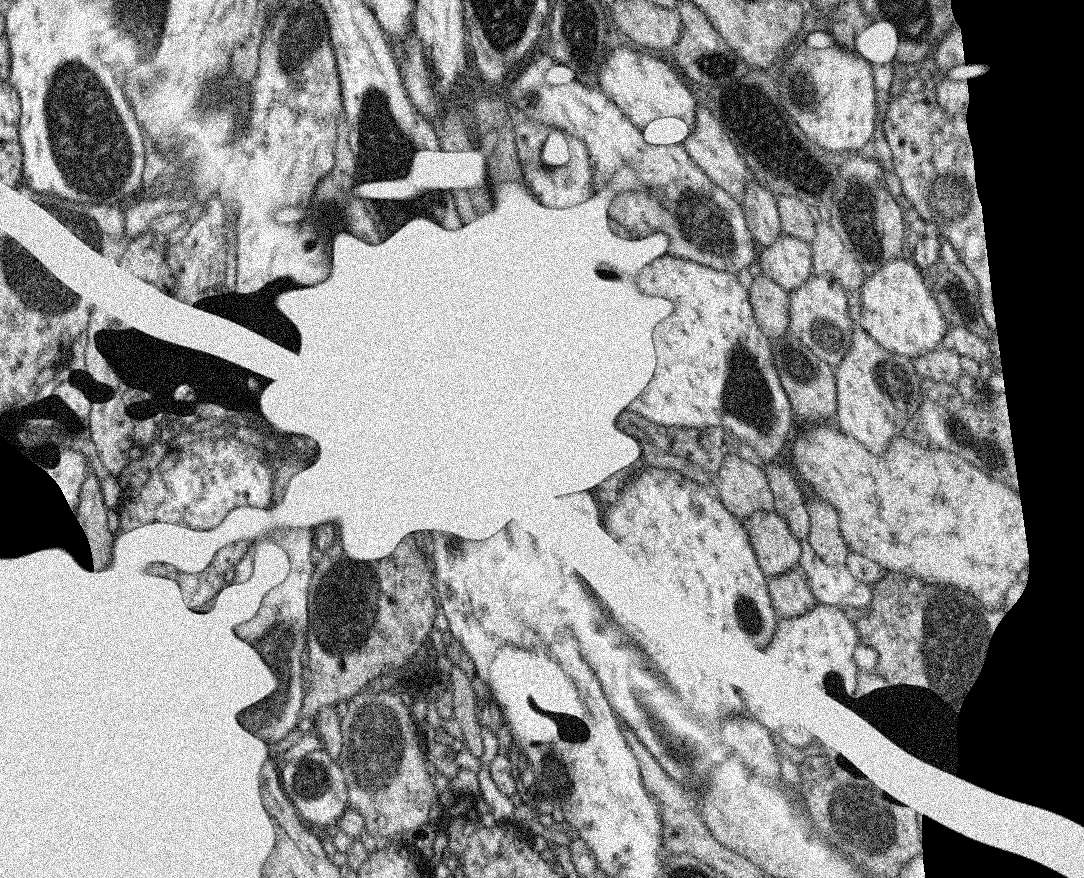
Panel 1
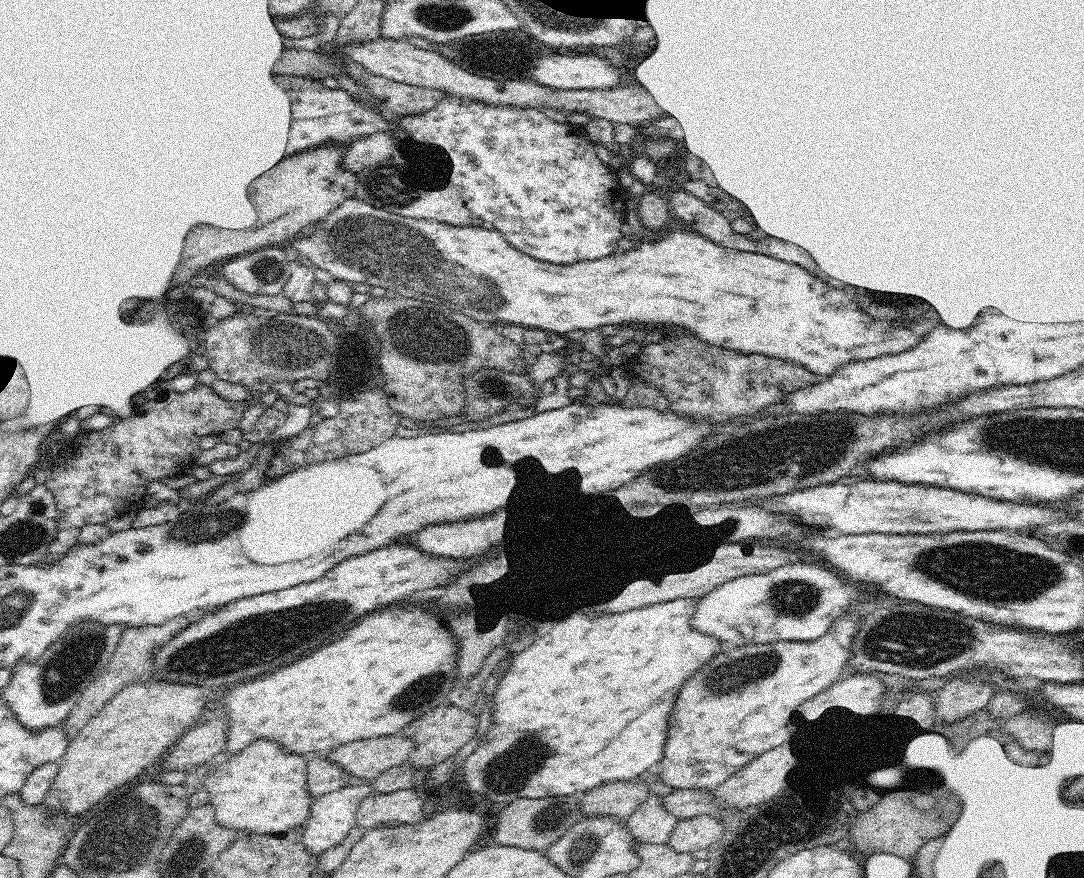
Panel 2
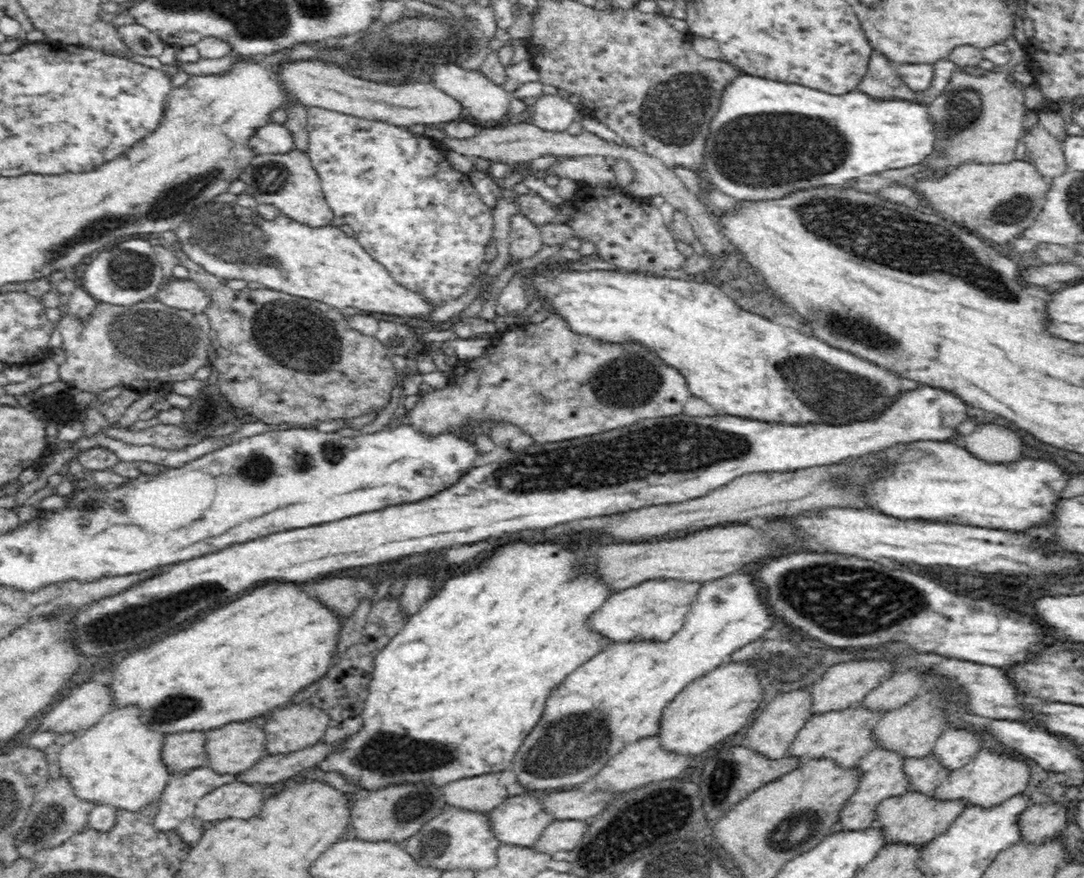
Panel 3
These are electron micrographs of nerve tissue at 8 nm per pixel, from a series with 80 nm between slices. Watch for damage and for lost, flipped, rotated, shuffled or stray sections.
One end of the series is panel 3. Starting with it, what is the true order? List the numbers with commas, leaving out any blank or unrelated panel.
3, 1, 2

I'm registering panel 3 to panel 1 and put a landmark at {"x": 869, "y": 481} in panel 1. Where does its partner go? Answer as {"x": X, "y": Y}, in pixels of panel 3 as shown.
{"x": 275, "y": 859}

